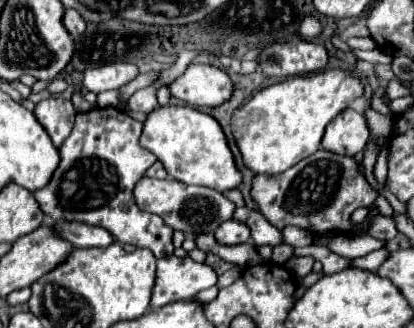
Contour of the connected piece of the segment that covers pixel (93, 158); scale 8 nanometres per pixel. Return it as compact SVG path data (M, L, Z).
M93 108L79 112L73 132L61 144L61 162L49 184L35 194L41 210L53 222L77 220L109 230L119 242L149 248L155 258L173 254L173 230L151 212L141 212L133 200L137 180L157 162L153 152L141 148L139 136L143 122L131 118L121 108Z

